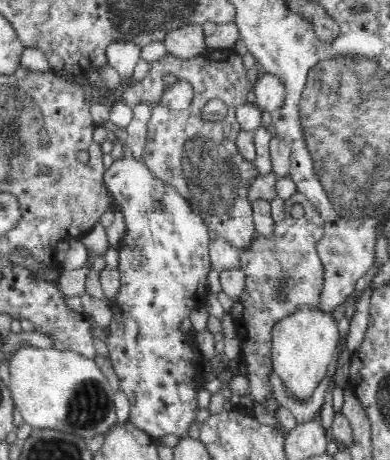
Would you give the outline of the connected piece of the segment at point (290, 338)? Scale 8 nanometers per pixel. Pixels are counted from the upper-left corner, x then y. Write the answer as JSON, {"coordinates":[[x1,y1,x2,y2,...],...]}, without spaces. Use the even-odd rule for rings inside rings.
{"coordinates":[[302,304,285,318,279,318,272,330,272,371,275,371,293,391,300,397,309,397,325,378,327,367,340,343,338,323,333,313,323,310,319,304]]}

